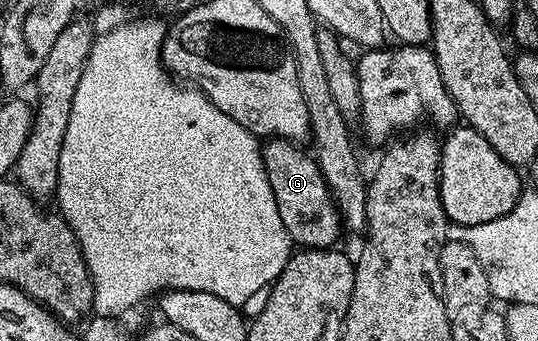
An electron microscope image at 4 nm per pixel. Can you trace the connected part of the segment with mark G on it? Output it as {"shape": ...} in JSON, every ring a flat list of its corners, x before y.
{"shape":[[289,138,265,139,261,143,264,172,268,172,268,184,272,184,272,196,276,196,291,243,298,248,330,248,337,243,338,233,343,233,342,217,317,162,298,146]]}

